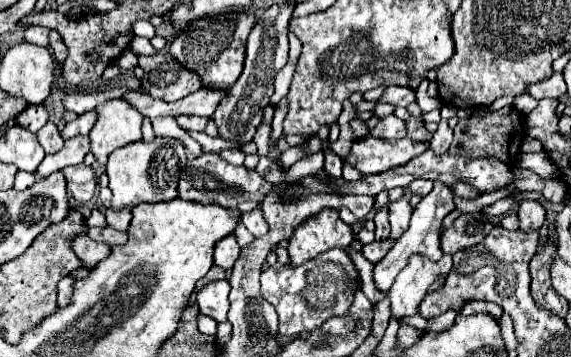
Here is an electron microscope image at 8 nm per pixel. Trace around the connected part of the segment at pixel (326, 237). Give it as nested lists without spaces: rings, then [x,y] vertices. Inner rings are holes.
[[[320,210],[296,226],[288,246],[290,262],[302,264],[330,248],[346,248],[352,240],[352,228],[340,218],[338,210]]]

